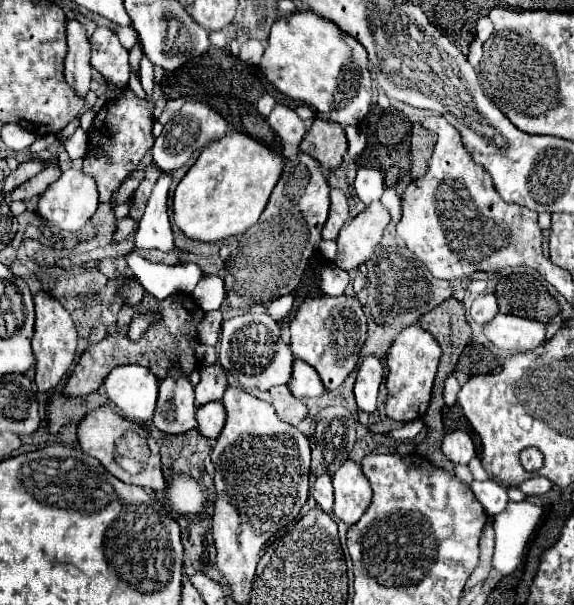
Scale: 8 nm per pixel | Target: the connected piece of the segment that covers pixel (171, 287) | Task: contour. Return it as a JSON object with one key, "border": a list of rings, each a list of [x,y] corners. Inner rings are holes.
{"border":[[[125,254],[125,260],[129,262],[129,268],[133,270],[141,286],[159,300],[177,292],[189,294],[203,276],[197,264],[175,264],[175,266],[167,266],[161,262],[155,264],[141,258],[139,254]]]}

